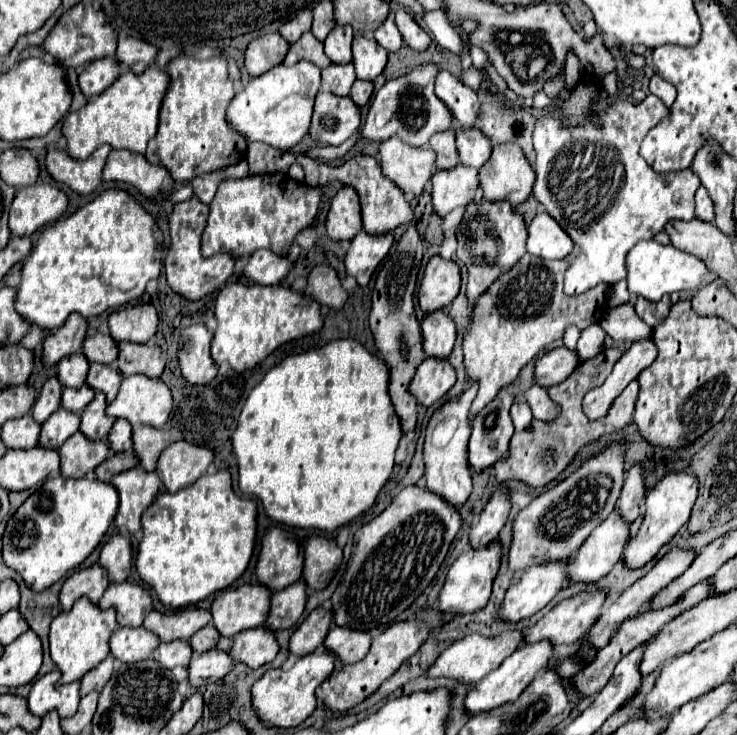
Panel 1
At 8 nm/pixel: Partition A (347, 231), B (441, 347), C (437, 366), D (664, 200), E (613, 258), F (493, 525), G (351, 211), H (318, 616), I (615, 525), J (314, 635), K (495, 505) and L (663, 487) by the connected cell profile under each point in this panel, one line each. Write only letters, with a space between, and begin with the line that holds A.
A G
B
C
D E
F K
H J
I
L

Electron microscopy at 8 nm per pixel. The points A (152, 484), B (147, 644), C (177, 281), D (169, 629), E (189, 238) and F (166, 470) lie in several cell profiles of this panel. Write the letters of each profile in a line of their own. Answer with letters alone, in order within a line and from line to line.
A
B
C E
D
F

